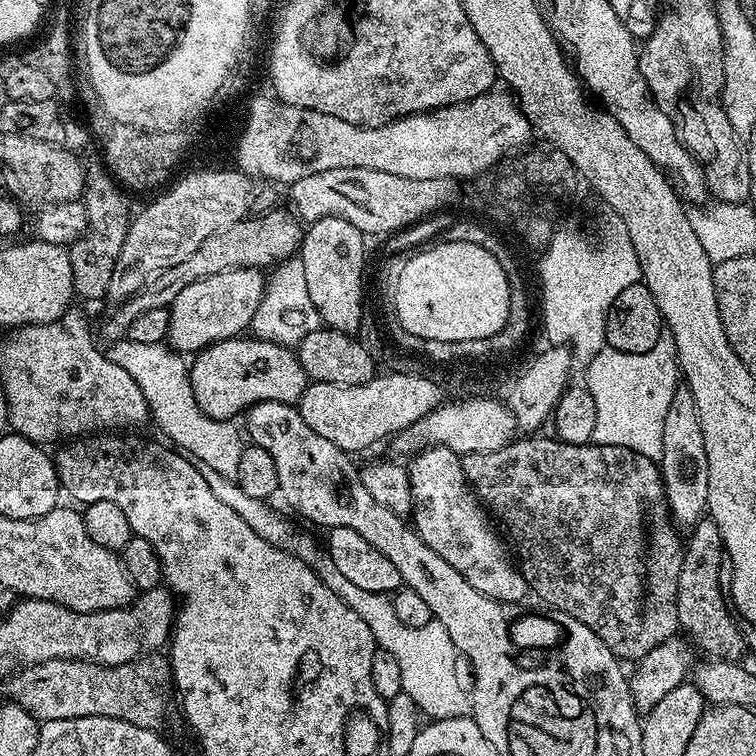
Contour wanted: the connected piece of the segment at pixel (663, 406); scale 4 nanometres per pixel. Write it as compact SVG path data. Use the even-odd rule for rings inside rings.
M668 329L660 332L653 349L644 354L626 354L605 345L584 368L584 374L584 387L590 390L594 406L597 407L591 443L626 446L651 460L659 461L667 411L680 386L677 348Z

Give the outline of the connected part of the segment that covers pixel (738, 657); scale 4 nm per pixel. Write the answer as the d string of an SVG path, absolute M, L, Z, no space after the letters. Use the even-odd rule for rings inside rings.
M701 518L699 522L691 525L689 532L692 533L688 540L686 536L676 595L680 627L685 633L688 631L687 639L701 653L704 651L705 657L713 660L743 661L746 656L746 632L736 625L737 617L726 599L725 589L724 592L720 589L720 560L722 564L726 556L722 534L711 518Z

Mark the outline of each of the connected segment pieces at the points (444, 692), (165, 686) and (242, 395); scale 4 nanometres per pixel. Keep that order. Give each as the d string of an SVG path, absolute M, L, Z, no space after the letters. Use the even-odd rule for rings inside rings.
M195 462L195 465L198 474L202 474L202 479L206 481L206 486L210 486L210 494L216 495L225 506L230 506L230 510L234 510L234 514L238 514L238 518L242 518L242 522L246 522L246 526L250 526L250 530L258 534L258 538L266 538L270 546L281 548L306 562L306 566L313 568L318 578L322 578L322 582L326 582L326 586L330 586L330 590L334 590L334 594L338 594L338 598L342 598L342 602L346 602L346 606L350 606L350 610L354 610L354 614L358 614L358 618L362 618L362 622L370 626L370 634L374 634L377 645L394 654L398 667L402 669L404 692L414 698L425 717L445 720L469 715L470 696L465 685L464 688L460 685L460 676L456 673L458 653L454 642L450 642L446 626L442 626L437 620L426 622L426 626L402 626L402 622L398 622L398 614L394 614L391 599L383 592L371 592L354 586L354 582L347 580L338 571L338 566L334 566L334 558L330 558L327 547L320 545L319 548L314 537L303 536L299 526L292 524L291 515L283 516L278 509L271 508L271 503L250 498L250 494L238 487L235 480L218 474L218 470L206 466L206 462Z
M149 654L128 664L119 664L113 668L90 660L51 660L41 664L27 665L23 670L8 676L3 685L4 692L13 704L21 704L31 716L43 722L45 720L65 720L83 716L109 716L122 722L130 722L139 728L159 729L160 723L168 716L167 692L173 691L172 666L163 655Z
M255 338L223 340L195 353L193 360L196 361L191 361L188 381L192 384L194 398L202 410L202 414L215 420L235 421L237 417L247 413L248 409L253 408L258 402L282 402L295 405L310 383L308 376L302 370L300 359L297 358L291 347Z

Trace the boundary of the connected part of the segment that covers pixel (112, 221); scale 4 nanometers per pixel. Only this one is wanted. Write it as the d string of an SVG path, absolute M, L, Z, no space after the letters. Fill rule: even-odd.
M99 163L88 164L84 173L84 191L82 203L88 215L89 233L100 236L95 240L91 234L73 242L68 248L70 258L73 293L80 299L101 300L107 295L110 276L114 270L115 259L118 258L120 245L116 240L107 240L104 236L123 237L128 230L130 213L124 205L125 193L118 187L116 180Z

